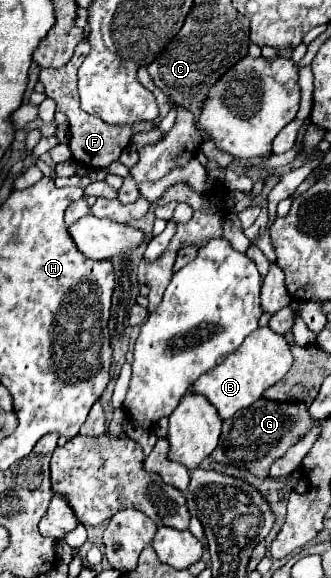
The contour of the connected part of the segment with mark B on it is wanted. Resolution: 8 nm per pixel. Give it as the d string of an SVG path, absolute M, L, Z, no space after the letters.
M262 326L254 330L242 342L242 346L236 352L232 352L220 366L214 366L212 370L208 370L208 374L202 374L196 380L196 386L192 392L204 394L216 406L220 418L228 420L238 410L252 406L252 402L256 402L266 388L280 382L288 374L292 364L294 364L294 358L292 358L288 340L282 334L276 334L274 330L270 330L268 326Z

